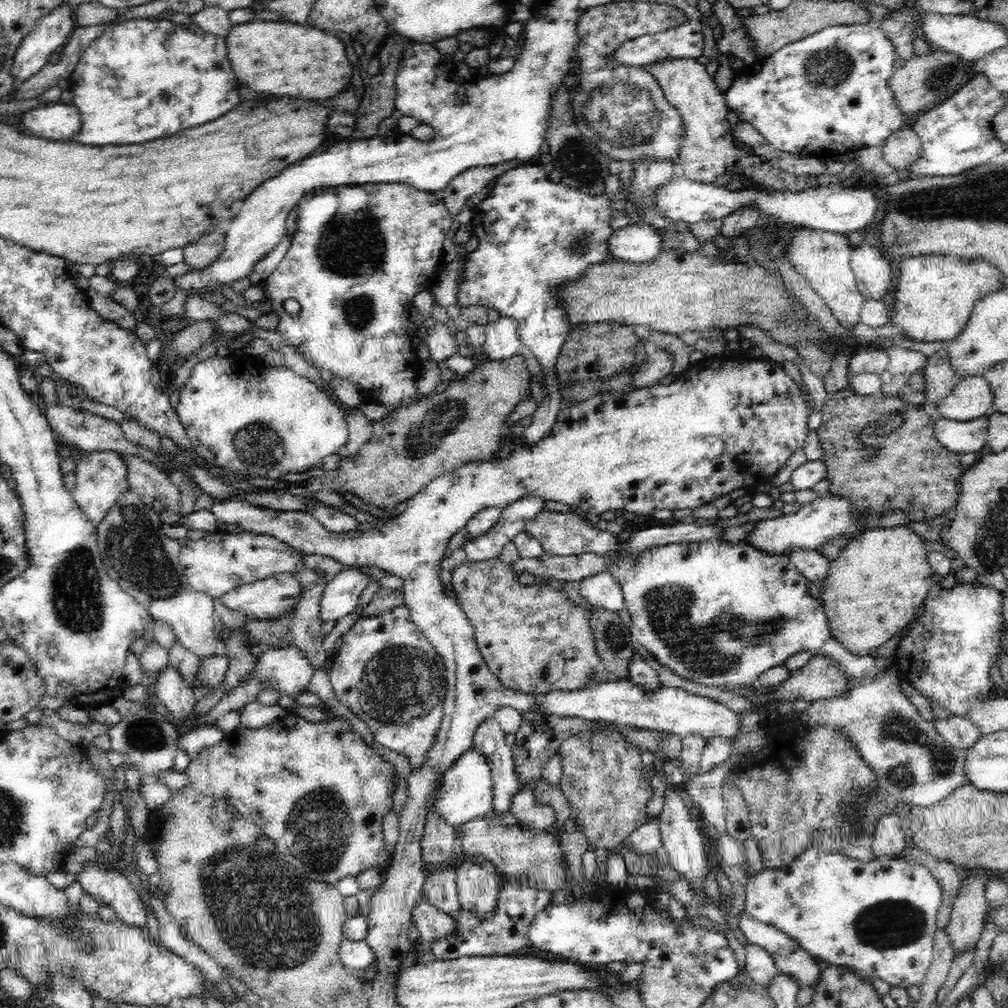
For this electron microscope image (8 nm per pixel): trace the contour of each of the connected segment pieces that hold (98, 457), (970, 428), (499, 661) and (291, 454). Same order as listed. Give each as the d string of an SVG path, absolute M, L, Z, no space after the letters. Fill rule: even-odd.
M116 451L82 453L75 468L76 484L73 499L88 520L97 527L117 500L117 494L130 488L128 484L128 465L124 457Z
M988 415L966 422L941 417L935 422L935 438L950 452L964 458L974 454L975 459L985 452L989 422Z
M498 556L480 562L467 558L452 570L452 590L456 604L467 613L468 620L475 629L475 641L479 645L483 661L506 688L537 695L552 690L570 692L596 683L592 681L592 674L602 672L603 666L596 652L588 609L586 606L575 605L564 591L554 589L548 584L521 584L514 567ZM554 656L560 656L562 662L552 662Z
M212 356L208 360L202 360L194 366L190 378L185 382L184 386L179 392L179 403L176 406L177 415L180 417L181 425L185 429L185 435L188 436L190 443L194 451L206 460L206 462L214 467L228 468L228 470L234 470L234 472L240 472L247 476L258 478L271 478L278 479L284 474L290 474L290 472L306 472L315 466L322 464L323 460L327 456L335 455L339 452L340 448L344 447L344 444L348 440L348 426L345 414L340 406L330 400L326 392L320 390L318 385L314 382L306 379L304 376L295 374L287 367L264 367L259 368L256 365L248 365L248 370L242 370L242 366L236 366L232 368L236 362L236 356L229 356L221 358L220 356Z

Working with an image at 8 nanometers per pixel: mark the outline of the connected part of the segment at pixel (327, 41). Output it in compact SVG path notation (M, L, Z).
M253 20L233 25L225 41L238 80L256 92L326 100L344 92L352 78L353 67L346 58L345 44L336 34L314 26Z

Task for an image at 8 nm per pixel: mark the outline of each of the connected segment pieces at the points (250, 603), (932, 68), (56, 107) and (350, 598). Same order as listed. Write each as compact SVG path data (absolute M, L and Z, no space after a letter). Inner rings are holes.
M297 573L239 586L220 600L230 610L240 610L250 619L268 620L292 612L302 591Z
M939 50L912 56L888 78L889 91L892 93L893 102L896 102L897 110L900 110L901 114L910 121L936 105L942 104L966 84L970 65L971 61Z
M61 101L41 104L23 113L27 132L52 141L70 141L80 132L81 114L73 104Z
M345 566L344 570L331 578L324 588L323 596L320 598L321 622L337 622L343 616L354 612L360 594L370 581L371 576L362 568Z

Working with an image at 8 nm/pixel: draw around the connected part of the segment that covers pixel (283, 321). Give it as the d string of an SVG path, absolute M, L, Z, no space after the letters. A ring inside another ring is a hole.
M398 183L320 187L304 196L295 209L297 210L297 228L291 236L290 248L278 266L268 275L268 278L265 278L266 281L263 284L265 291L270 293L272 298L272 311L275 311L280 319L276 331L288 345L295 348L297 353L302 354L304 361L310 361L314 367L318 367L320 370L329 370L333 376L346 378L346 380L358 384L363 395L372 394L376 398L376 403L384 404L390 412L418 401L416 378L419 376L422 361L416 354L418 350L416 341L409 336L410 310L413 308L414 296L433 287L442 267L442 244L444 244L444 236L450 230L453 221L453 216L444 202L443 191L424 192L412 186ZM288 299L300 303L300 314L297 317L291 317L284 309L284 302Z

